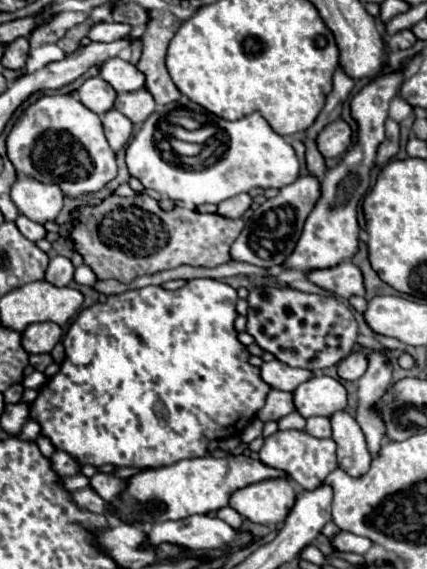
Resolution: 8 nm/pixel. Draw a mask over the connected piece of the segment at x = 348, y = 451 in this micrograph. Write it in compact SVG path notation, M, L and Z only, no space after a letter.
M345 411L331 417L333 441L337 443L337 463L351 477L361 477L369 471L371 455L357 421Z

